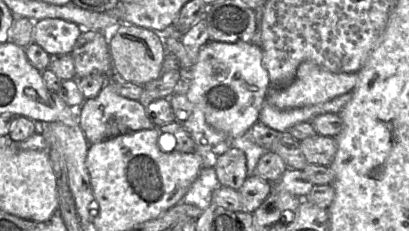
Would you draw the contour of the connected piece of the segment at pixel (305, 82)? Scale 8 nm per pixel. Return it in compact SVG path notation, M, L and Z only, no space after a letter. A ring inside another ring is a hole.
M302 62L293 82L284 88L270 88L266 100L279 109L304 107L326 102L351 92L357 73L334 73L319 65Z

